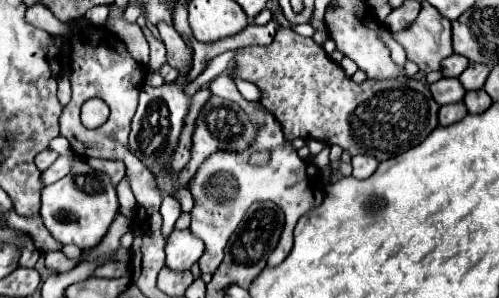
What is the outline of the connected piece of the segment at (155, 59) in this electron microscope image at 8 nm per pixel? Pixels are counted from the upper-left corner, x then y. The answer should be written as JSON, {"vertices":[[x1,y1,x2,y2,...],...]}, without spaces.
{"vertices":[[144,27,144,35,146,35,148,43,150,43,150,63,148,63,148,67,152,69,152,73,158,73,160,67,166,63,166,47,164,47,162,41,152,37,148,27]]}

